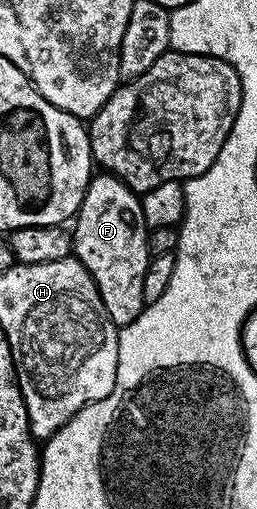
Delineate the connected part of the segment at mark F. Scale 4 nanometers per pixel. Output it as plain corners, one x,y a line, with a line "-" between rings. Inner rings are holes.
92,174
73,220
73,255
85,265
85,269
89,269
101,293
105,313
109,313
119,329
137,321
145,306
148,230
140,196
129,190
116,175

